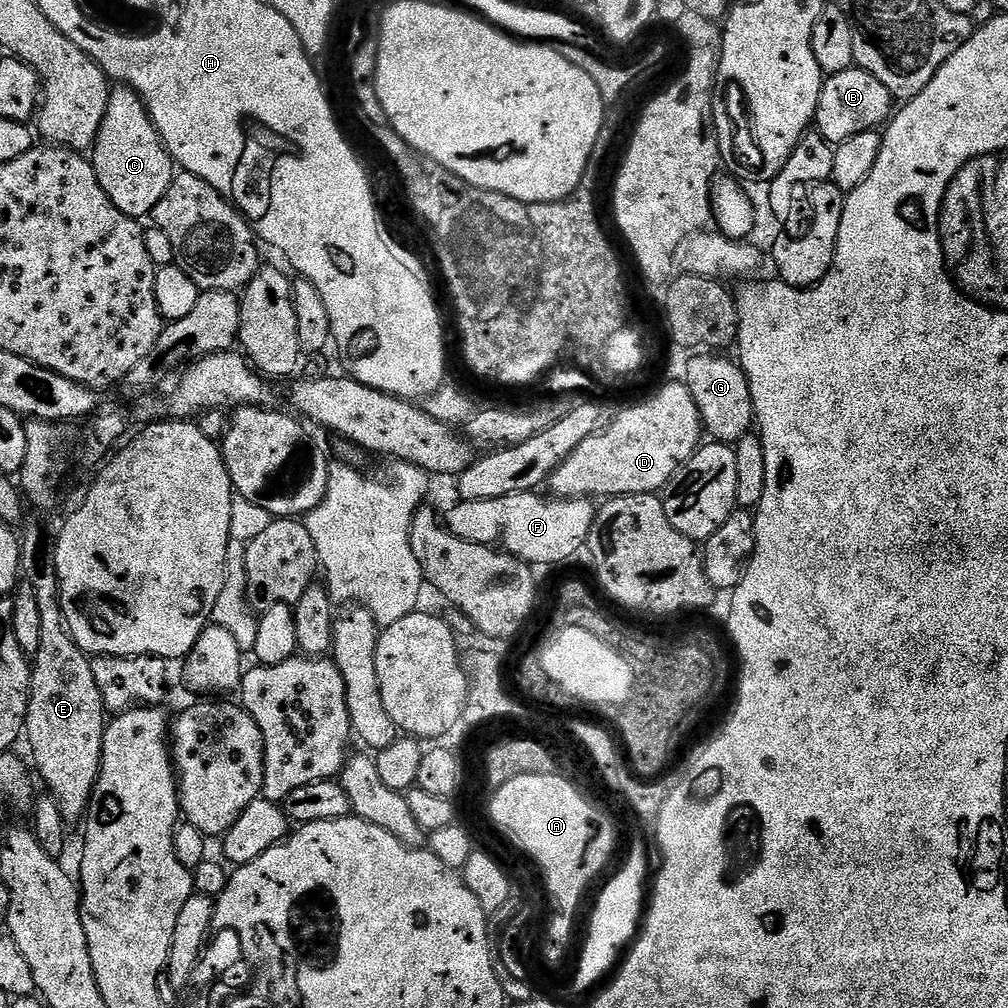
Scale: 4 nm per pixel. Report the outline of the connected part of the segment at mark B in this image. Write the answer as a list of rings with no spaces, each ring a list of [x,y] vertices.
[[[853,66],[825,79],[814,128],[829,144],[835,146],[846,138],[854,138],[854,134],[871,132],[887,125],[894,112],[892,104],[894,98],[890,90],[886,90],[886,86],[882,86],[874,74]]]

